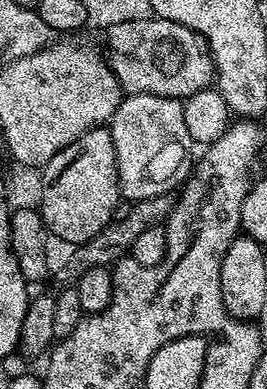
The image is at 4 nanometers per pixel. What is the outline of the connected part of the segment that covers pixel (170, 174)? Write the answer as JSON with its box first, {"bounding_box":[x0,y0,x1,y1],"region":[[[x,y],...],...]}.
{"bounding_box":[109,93,193,203],"region":[[[133,93],[124,96],[109,122],[117,171],[119,192],[127,203],[168,196],[188,180],[193,169],[193,142],[185,128],[183,101],[177,97]]]}

